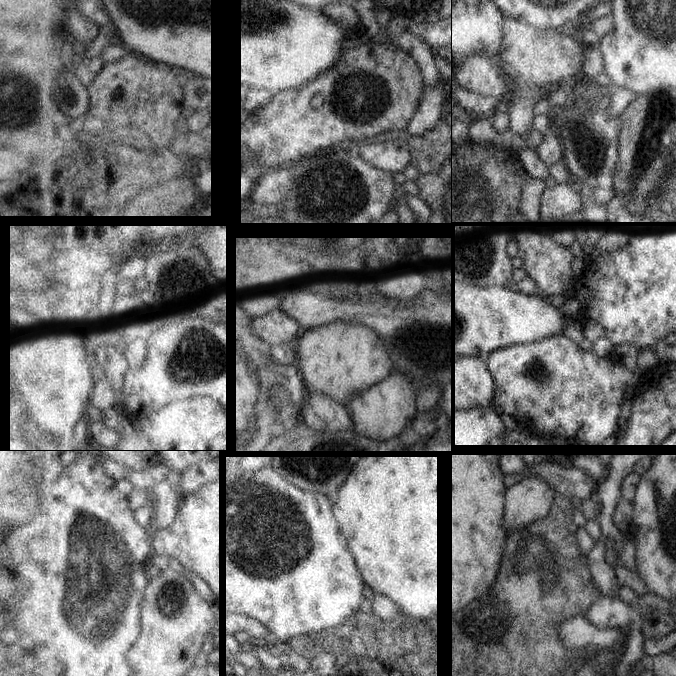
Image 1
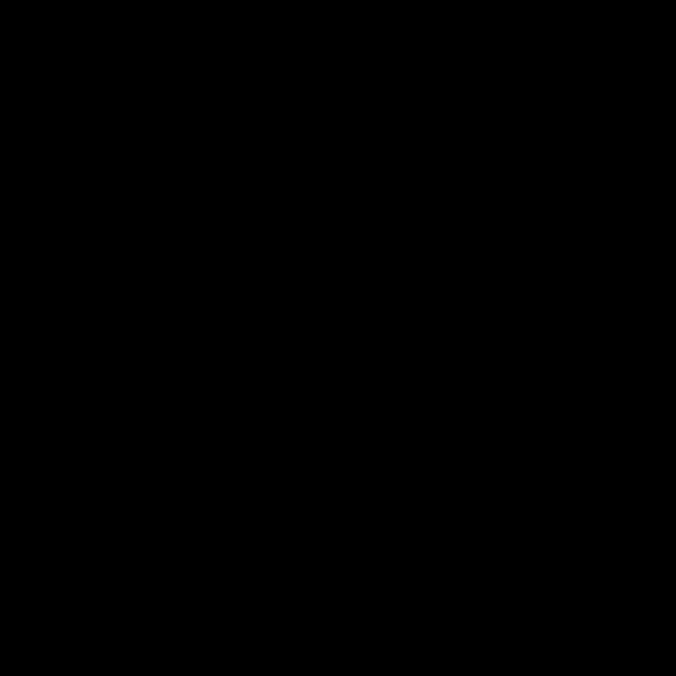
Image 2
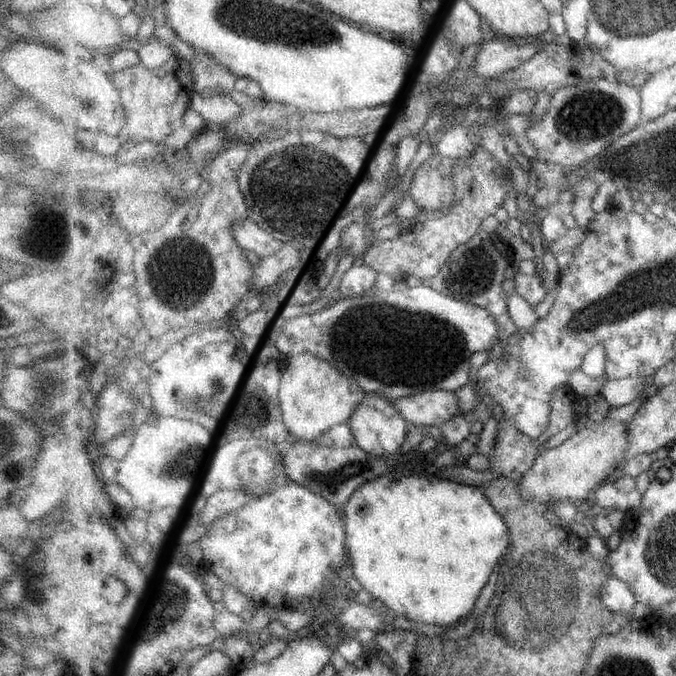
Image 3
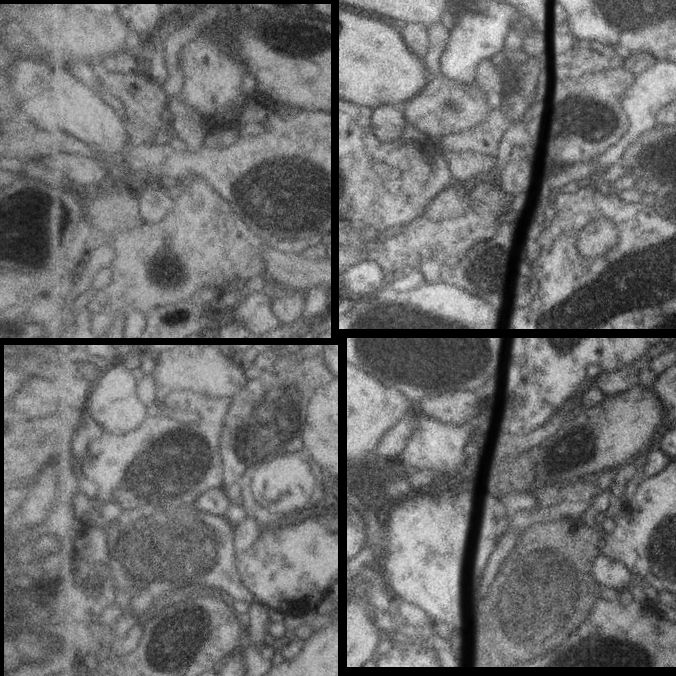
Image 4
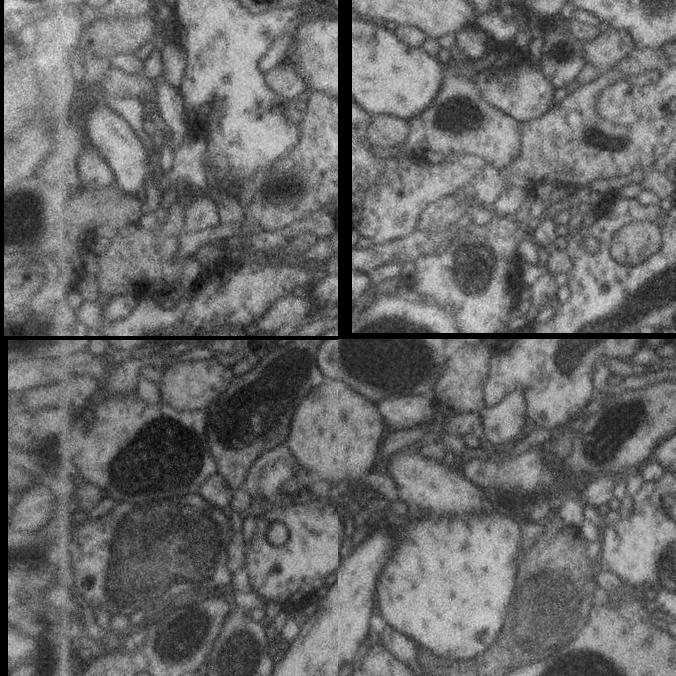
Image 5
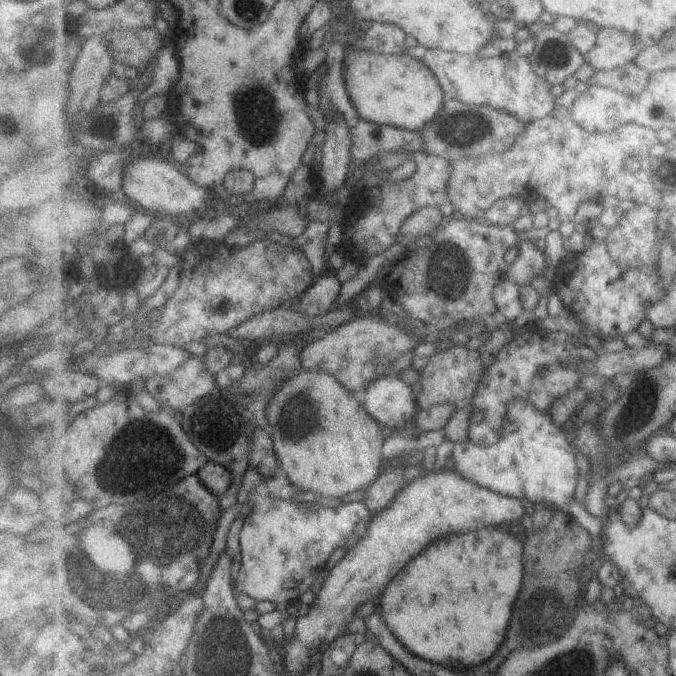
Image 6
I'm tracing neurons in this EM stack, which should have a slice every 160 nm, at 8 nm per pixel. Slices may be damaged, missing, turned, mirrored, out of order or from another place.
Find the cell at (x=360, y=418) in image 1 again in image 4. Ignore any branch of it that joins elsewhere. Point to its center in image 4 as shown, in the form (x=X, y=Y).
(x=439, y=447)

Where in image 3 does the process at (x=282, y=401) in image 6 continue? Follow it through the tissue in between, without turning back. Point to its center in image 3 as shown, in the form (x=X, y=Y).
(x=315, y=396)

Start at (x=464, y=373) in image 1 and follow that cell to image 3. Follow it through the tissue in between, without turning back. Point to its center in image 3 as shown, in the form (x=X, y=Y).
(x=434, y=408)

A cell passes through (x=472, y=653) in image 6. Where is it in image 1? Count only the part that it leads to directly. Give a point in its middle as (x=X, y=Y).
(x=417, y=519)

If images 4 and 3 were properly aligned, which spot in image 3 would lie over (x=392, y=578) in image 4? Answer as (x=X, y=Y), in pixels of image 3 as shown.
(x=358, y=581)

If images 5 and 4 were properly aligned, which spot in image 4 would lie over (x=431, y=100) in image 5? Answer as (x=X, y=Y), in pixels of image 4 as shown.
(x=430, y=98)

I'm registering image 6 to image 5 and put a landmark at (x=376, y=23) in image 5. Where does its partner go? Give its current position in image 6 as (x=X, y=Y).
(x=363, y=29)

